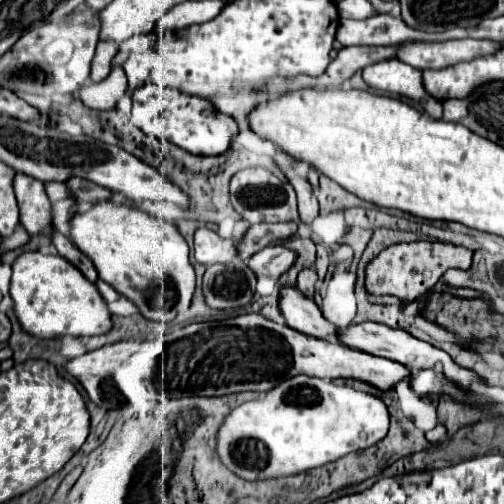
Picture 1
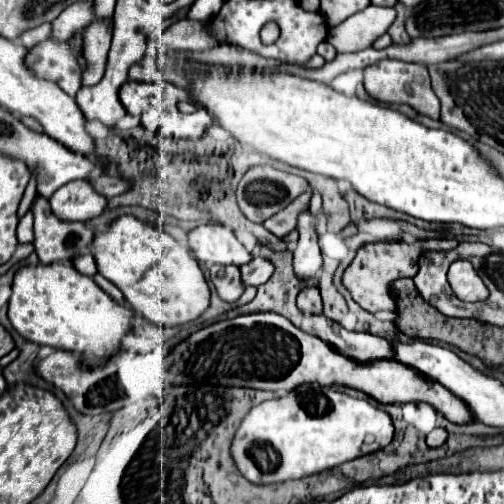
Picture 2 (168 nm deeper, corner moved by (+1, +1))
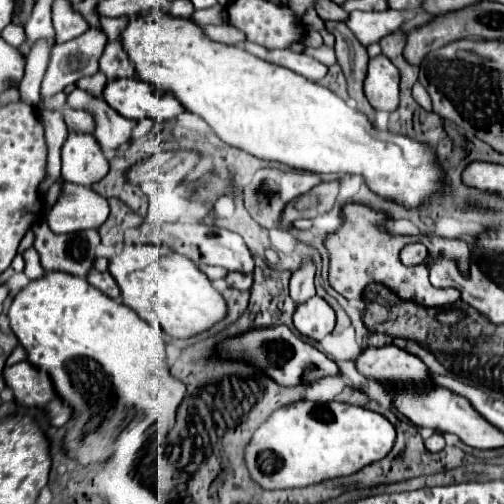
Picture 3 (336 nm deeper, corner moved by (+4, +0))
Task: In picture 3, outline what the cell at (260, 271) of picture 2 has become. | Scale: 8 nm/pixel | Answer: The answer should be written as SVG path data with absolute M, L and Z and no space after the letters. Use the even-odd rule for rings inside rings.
M227 273L225 277L229 287L235 287L239 291L247 291L253 285L253 275L245 275L245 273Z

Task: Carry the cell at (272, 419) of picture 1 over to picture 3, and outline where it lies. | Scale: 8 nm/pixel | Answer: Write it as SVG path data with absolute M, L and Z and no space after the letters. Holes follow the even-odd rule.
M297 401L277 409L255 433L245 449L251 477L263 489L309 487L327 479L347 477L381 461L393 447L395 429L379 413L349 403Z

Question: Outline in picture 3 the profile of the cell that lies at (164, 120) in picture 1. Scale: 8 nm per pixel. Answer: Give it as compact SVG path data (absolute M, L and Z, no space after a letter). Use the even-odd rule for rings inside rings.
M135 77L131 79L115 79L115 81L109 81L103 89L103 99L115 109L119 111L123 117L127 119L153 119L153 121L171 121L175 119L179 113L183 113L185 109L181 107L181 103L177 103L177 99L171 95L171 93L157 93L149 83L145 81L139 81Z

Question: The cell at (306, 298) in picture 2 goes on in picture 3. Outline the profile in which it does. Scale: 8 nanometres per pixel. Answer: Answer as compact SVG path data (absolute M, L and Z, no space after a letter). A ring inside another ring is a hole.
M311 297L307 303L299 305L293 315L295 329L309 339L321 341L335 327L335 311L321 297Z

